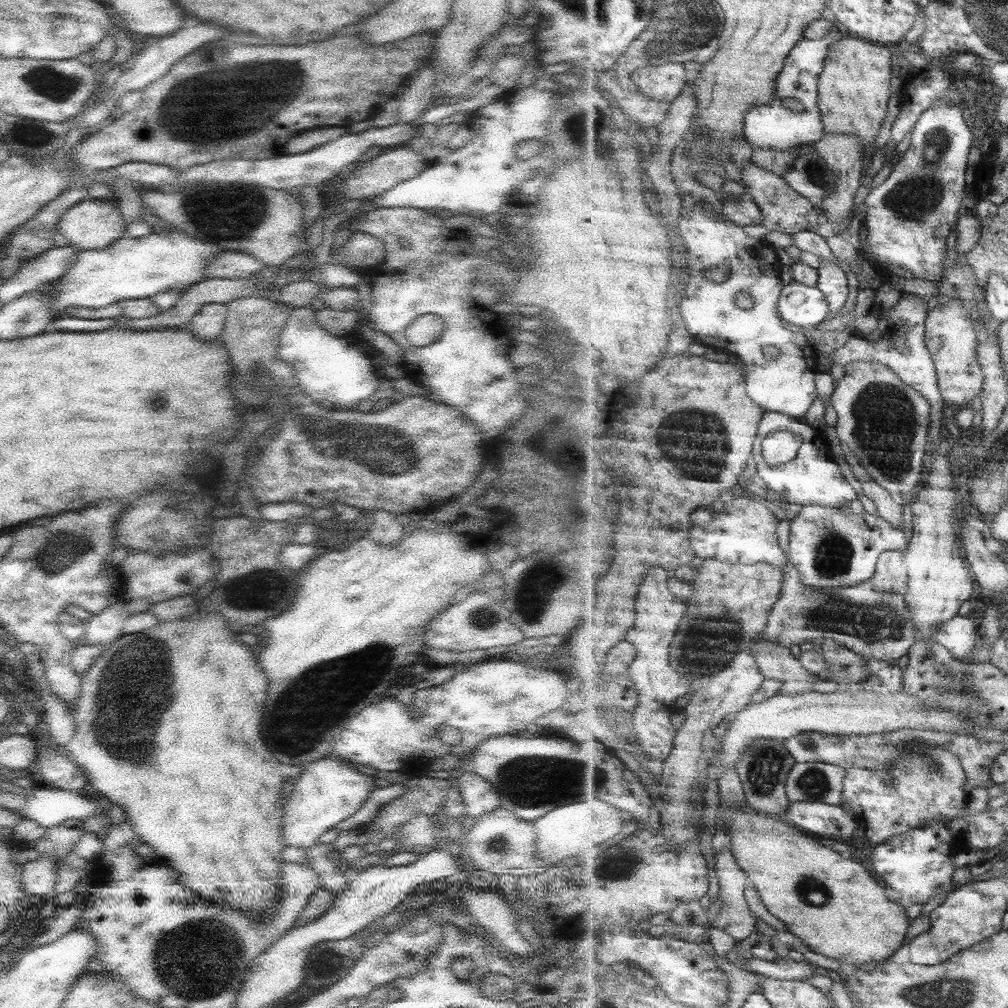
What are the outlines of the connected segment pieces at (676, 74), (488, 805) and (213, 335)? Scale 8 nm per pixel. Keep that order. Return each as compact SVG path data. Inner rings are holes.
M667 63L638 68L631 81L637 83L639 90L647 98L673 103L682 95L689 79L689 73L683 64Z
M471 769L458 776L458 787L465 805L464 815L479 819L500 806L499 793L495 787Z
M210 302L204 304L183 328L191 332L195 338L203 342L211 342L213 339L220 338L225 317L226 304Z

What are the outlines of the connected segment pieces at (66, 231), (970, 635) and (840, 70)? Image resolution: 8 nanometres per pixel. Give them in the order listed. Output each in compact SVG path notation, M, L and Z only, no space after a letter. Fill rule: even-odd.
M115 197L107 199L83 199L81 202L71 206L61 216L56 226L56 232L64 235L69 245L78 250L101 250L114 243L125 232L126 224L123 216L117 208Z
M959 615L937 630L936 642L948 648L957 660L966 663L973 662L975 649L984 641L978 624L967 615Z
M847 34L832 44L818 82L818 103L827 132L825 136L850 133L849 136L855 136L869 153L887 116L893 77L891 58L893 53L889 47Z

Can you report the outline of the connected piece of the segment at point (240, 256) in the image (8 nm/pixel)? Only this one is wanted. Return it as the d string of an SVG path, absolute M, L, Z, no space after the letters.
M222 251L206 266L206 278L248 279L263 267L261 261L246 252Z

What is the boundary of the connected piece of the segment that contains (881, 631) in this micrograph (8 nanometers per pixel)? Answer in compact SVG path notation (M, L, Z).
M788 556L788 567L783 572L782 594L780 594L778 602L775 603L766 629L768 639L775 644L791 648L793 644L800 646L808 640L813 640L813 638L833 639L865 659L896 662L898 658L903 658L905 654L908 654L910 648L917 643L917 629L913 625L913 614L909 610L904 594L881 592L874 588L872 578L855 586L842 586L841 588L832 588L832 590L812 588L812 586L803 584L801 575L798 569L794 567L790 556Z

